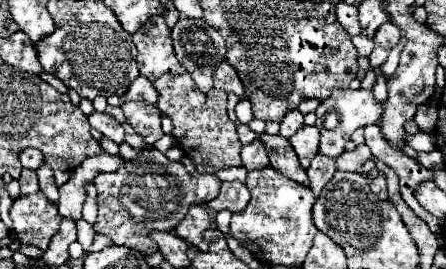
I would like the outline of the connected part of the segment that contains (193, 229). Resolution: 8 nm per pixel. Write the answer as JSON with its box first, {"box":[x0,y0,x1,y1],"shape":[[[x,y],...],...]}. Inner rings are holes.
{"box":[175,205,211,251],"shape":[[[191,205],[189,213],[183,217],[183,221],[177,225],[175,233],[177,237],[181,237],[183,241],[187,241],[189,245],[207,251],[207,243],[203,239],[203,231],[211,227],[211,219],[205,211],[205,207],[201,205]]]}

